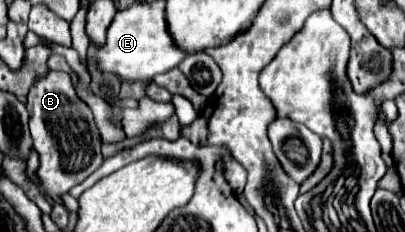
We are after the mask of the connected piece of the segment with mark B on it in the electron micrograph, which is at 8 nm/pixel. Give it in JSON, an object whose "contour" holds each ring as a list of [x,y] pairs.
{"contour":[[[49,70],[45,76],[33,82],[27,96],[29,110],[29,128],[33,146],[39,152],[41,166],[37,170],[43,190],[49,198],[61,202],[61,194],[69,192],[69,188],[83,182],[95,168],[101,166],[101,138],[93,122],[93,114],[89,106],[79,100],[75,88],[71,84],[71,76],[67,72]]]}

